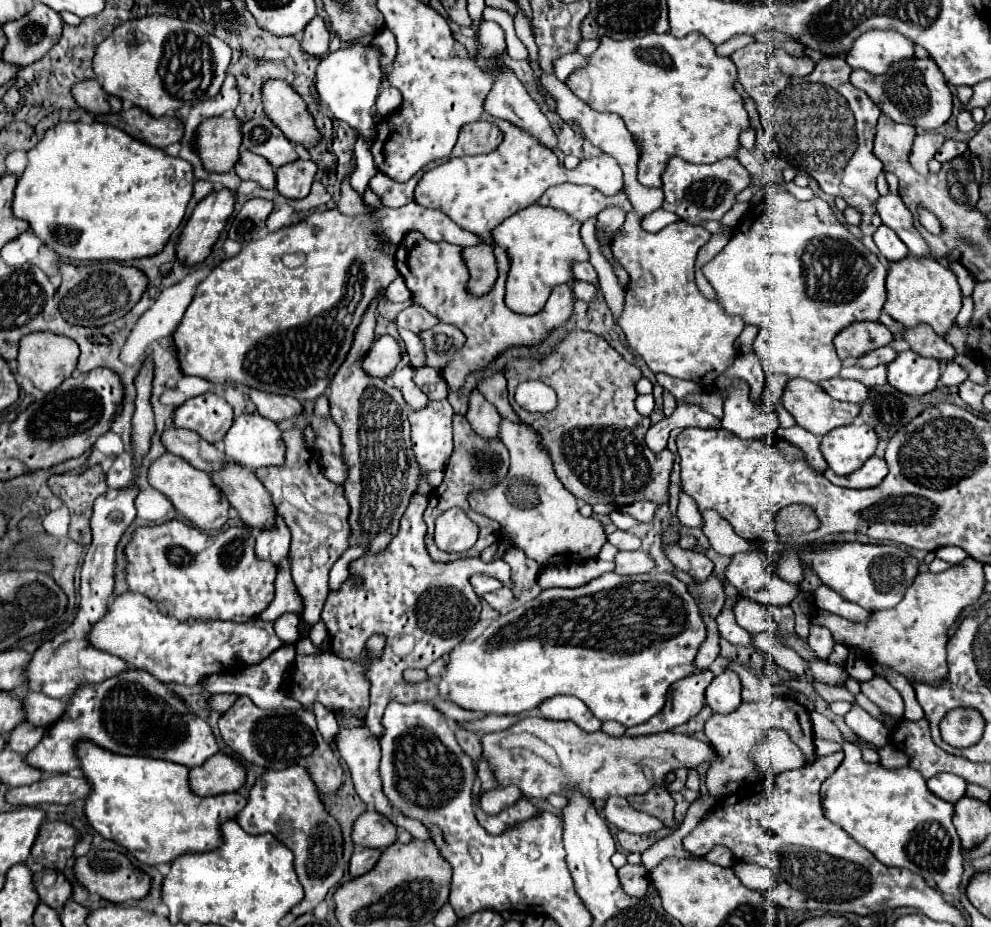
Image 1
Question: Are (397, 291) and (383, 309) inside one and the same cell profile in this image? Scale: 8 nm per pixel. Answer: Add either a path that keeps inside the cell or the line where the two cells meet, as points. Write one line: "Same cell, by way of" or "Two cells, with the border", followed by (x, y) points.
Two cells, with the border (384, 297), (388, 302), (393, 303), (405, 303), (412, 297)

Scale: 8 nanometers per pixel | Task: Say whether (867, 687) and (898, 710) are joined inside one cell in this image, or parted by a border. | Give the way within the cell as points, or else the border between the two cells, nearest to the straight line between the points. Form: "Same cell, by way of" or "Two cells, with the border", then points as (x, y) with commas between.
Same cell, by way of (885, 703)

